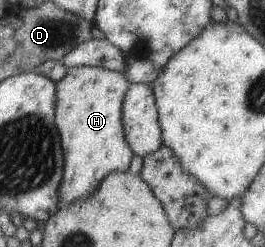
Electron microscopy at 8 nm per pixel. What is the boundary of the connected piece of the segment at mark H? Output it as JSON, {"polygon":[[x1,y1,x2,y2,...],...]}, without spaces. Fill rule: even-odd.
{"polygon":[[87,65,67,68,64,77,55,82,54,125,58,130,62,153,64,153,64,177,62,177,60,189,58,189,59,209,71,204,74,200,91,194,107,173,128,171,128,164,133,153,124,139,121,103,129,84,123,73]]}

